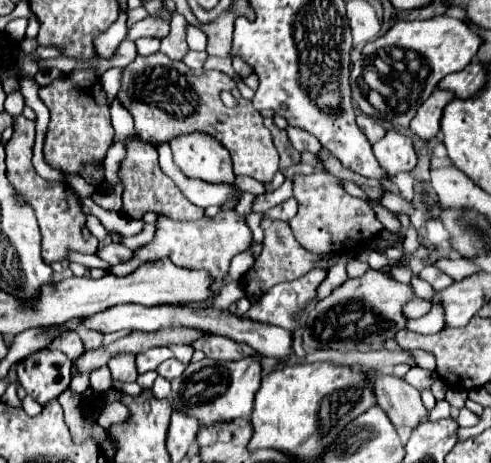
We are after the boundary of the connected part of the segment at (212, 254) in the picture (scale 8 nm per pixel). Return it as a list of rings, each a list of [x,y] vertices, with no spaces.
[[[221,211],[211,219],[199,219],[199,221],[187,221],[187,223],[185,221],[175,221],[175,219],[159,213],[153,241],[139,247],[139,249],[135,249],[131,261],[109,267],[107,271],[113,273],[113,275],[127,275],[135,267],[143,265],[145,261],[155,261],[155,259],[169,257],[179,267],[209,271],[215,277],[215,289],[219,289],[223,277],[229,271],[231,259],[237,253],[243,253],[245,249],[249,249],[251,241],[253,241],[253,235],[251,235],[251,229],[245,221],[245,215],[239,215],[237,211]]]

